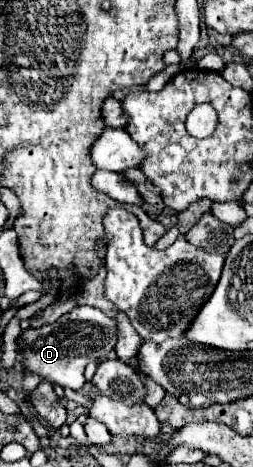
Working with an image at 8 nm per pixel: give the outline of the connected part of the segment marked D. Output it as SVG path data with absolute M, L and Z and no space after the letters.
M75 306L71 312L63 314L55 324L45 324L41 328L27 328L17 338L17 354L23 372L37 374L63 388L81 390L85 384L85 366L109 354L117 342L115 320L105 316L101 310L91 306Z

